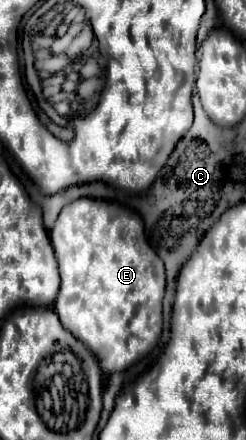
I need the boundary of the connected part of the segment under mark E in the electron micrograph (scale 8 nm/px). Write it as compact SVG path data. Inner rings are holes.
M77 199L63 207L49 235L61 273L61 291L53 305L61 325L97 357L105 373L125 371L155 347L155 337L159 341L163 331L161 301L165 295L165 267L161 257L157 261L157 253L147 241L141 217L135 211L127 213L125 207L115 203Z

